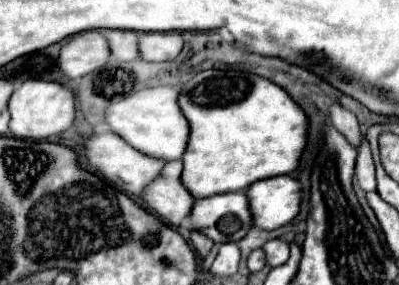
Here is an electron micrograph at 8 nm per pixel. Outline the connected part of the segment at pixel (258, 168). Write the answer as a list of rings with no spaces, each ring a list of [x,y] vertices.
[[[207,69],[197,73],[181,89],[179,105],[191,125],[189,145],[183,155],[183,185],[197,199],[229,191],[247,191],[255,181],[287,175],[299,167],[301,155],[307,147],[309,119],[283,87],[245,71],[227,69],[223,73],[219,69]]]

